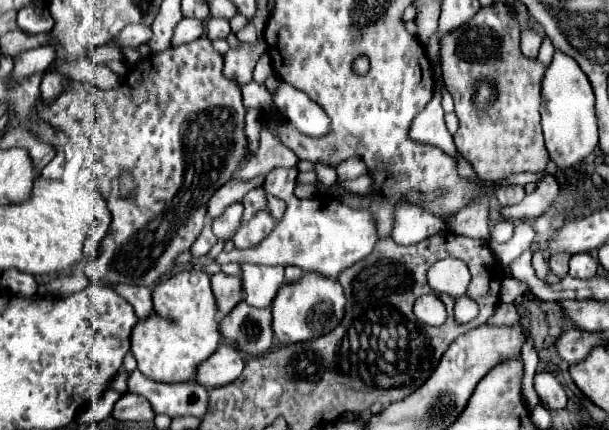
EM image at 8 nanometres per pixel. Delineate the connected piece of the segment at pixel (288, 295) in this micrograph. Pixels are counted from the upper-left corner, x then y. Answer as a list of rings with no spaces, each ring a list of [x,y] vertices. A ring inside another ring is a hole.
[[[304,274],[296,284],[284,284],[272,302],[272,330],[278,344],[306,342],[332,332],[344,318],[346,298],[338,280],[320,274]]]

